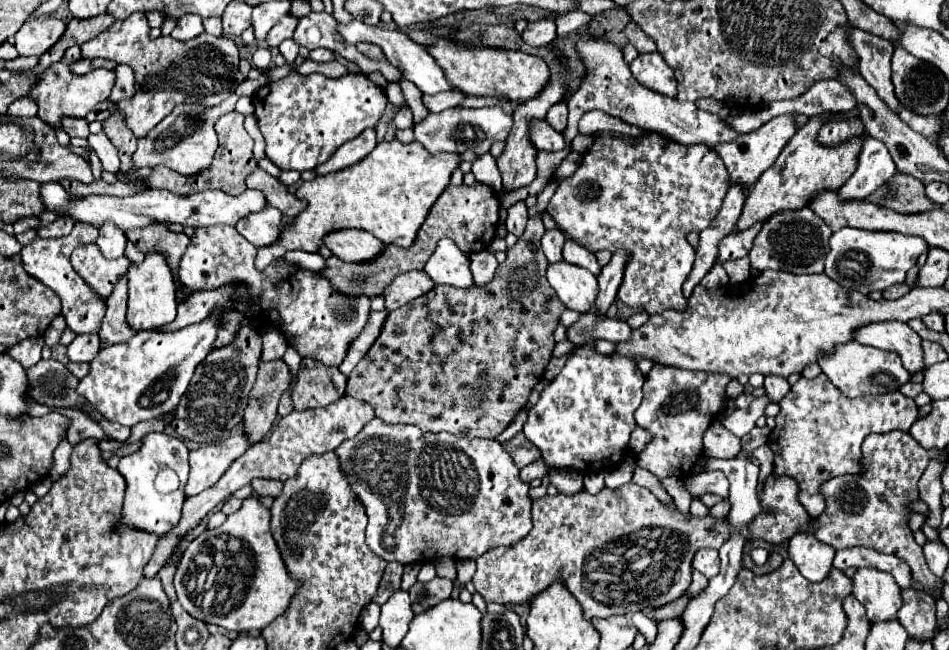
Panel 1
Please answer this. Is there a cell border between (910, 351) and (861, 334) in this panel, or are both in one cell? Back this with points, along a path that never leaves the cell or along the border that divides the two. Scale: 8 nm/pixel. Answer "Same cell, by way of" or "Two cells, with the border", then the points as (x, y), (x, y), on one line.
Same cell, by way of (885, 337)

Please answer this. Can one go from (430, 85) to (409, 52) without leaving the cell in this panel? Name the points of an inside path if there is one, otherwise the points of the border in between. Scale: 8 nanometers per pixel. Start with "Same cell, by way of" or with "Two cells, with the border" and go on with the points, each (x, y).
Same cell, by way of (413, 69)

